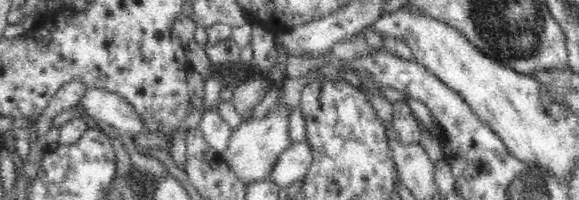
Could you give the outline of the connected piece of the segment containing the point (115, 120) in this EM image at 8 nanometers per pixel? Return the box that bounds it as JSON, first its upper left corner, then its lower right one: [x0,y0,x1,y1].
[79,88,146,135]

